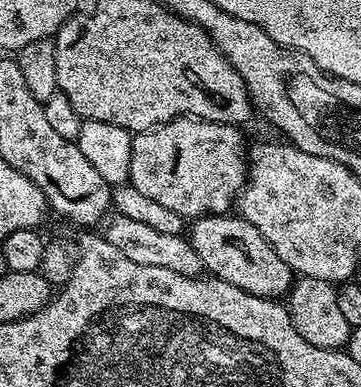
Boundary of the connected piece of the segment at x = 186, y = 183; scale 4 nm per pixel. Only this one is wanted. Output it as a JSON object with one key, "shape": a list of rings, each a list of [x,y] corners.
{"shape":[[[187,116],[138,132],[131,147],[128,184],[155,199],[155,203],[163,203],[163,207],[175,211],[183,219],[228,214],[247,180],[247,144],[241,138],[241,132],[236,125],[221,125],[218,121],[202,121],[200,117]]]}

